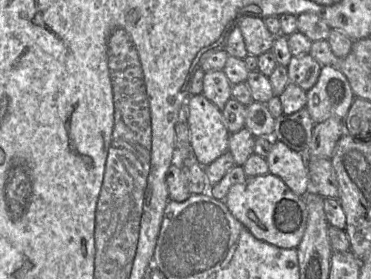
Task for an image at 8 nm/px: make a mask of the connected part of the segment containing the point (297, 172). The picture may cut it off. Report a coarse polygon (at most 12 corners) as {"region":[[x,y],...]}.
{"region":[[273,141],[265,159],[297,196],[311,190],[305,154]]}

